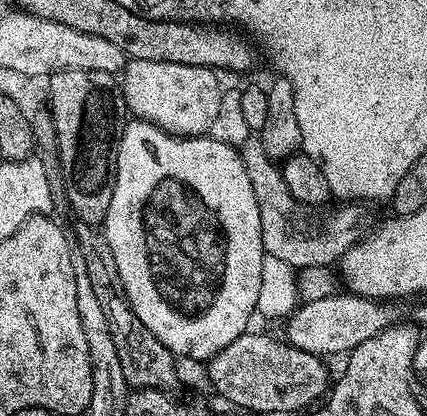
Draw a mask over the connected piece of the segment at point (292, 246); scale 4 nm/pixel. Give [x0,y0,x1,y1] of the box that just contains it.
[242,138,374,270]

